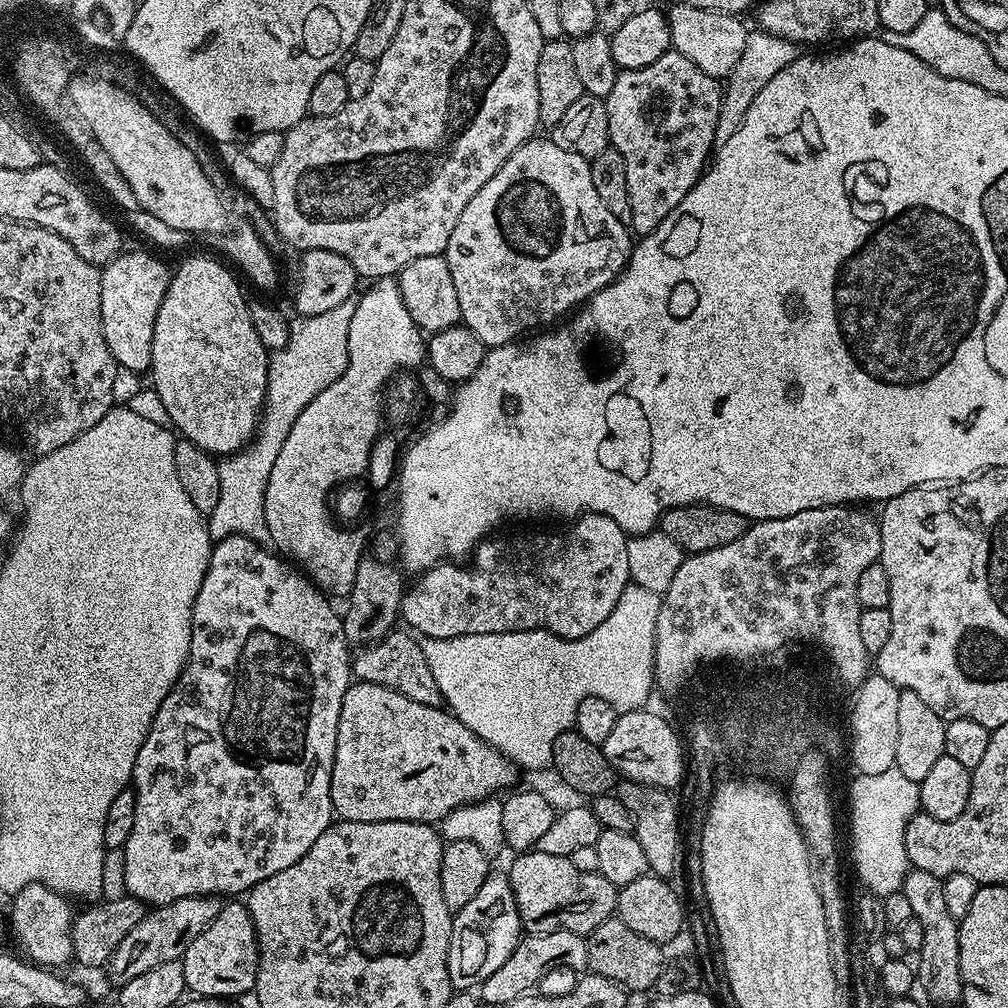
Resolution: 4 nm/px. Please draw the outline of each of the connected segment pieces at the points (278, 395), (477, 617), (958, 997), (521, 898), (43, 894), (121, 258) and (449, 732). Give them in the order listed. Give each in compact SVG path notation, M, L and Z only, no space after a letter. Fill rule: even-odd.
M347 300L342 302L342 306L334 306L334 310L326 310L326 314L300 316L298 322L292 324L286 346L271 353L268 362L268 389L256 435L239 452L219 461L218 506L214 506L212 515L207 517L208 533L213 541L225 540L228 536L245 536L255 544L269 543L270 530L266 526L264 491L270 470L298 414L302 414L302 410L310 406L314 397L322 394L322 390L326 390L326 386L330 386L330 382L337 380L346 370L350 318L354 318L355 309L355 303Z
M585 512L575 517L573 524L576 525L569 532L564 532L561 536L544 536L541 540L534 541L533 544L511 544L508 540L485 538L476 545L471 553L472 565L468 569L464 569L463 563L460 562L441 562L434 565L433 568L428 568L425 572L419 573L413 579L416 580L413 584L411 581L410 587L405 591L400 603L400 615L403 623L408 623L407 627L413 633L430 638L458 638L466 634L502 634L503 632L539 630L553 632L555 636L561 636L564 640L577 640L590 634L590 630L602 626L602 622L606 622L606 618L610 618L610 610L614 610L614 606L618 606L618 598L622 598L622 590L626 590L626 586L630 582L630 561L626 558L626 546L630 536L629 533L622 530L622 526L618 526L618 522L614 522L614 518L597 512Z
M909 867L902 890L910 901L912 919L922 922L922 946L918 953L918 959L920 959L920 964L918 963L919 987L924 987L925 994L932 1000L941 1000L944 1004L959 1005L964 995L964 983L960 973L960 926L946 906L946 901L942 895L943 885L944 881L941 877L926 874L926 870Z
M535 850L519 853L515 859L512 869L507 869L506 875L510 886L514 890L514 902L518 906L521 929L527 935L537 936L538 934L550 934L551 932L587 934L602 922L613 919L618 890L610 882L606 882L606 878L602 878L599 872L578 870L578 866L574 866L572 859L567 856L546 854Z
M41 884L26 886L15 893L12 900L12 932L20 943L20 948L31 963L39 966L56 966L73 959L72 954L72 921L74 911L69 897L59 896Z
M124 250L109 264L103 265L100 273L102 334L119 367L141 374L151 369L154 322L158 318L158 306L162 306L162 298L166 298L168 283L171 281L170 268L148 252Z
M353 683L342 698L336 753L332 767L332 807L342 820L390 822L405 820L435 825L446 814L464 804L495 797L503 788L511 789L518 768L508 757L490 746L443 707L422 706L386 686Z

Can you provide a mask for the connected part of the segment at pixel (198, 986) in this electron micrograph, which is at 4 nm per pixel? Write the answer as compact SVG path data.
M225 903L218 918L214 918L214 922L210 922L210 926L206 926L206 930L202 930L202 934L198 934L190 946L186 946L182 963L186 974L186 989L197 997L233 998L232 996L244 996L247 992L249 995L256 987L260 947L247 903Z

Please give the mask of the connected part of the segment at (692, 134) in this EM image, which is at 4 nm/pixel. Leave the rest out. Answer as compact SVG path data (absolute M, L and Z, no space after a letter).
M669 50L666 54L662 54L662 58L658 58L658 62L650 62L650 66L642 66L638 70L617 71L614 78L614 90L610 90L610 94L606 97L608 138L611 147L616 148L618 154L622 154L622 162L626 162L626 191L630 193L630 218L627 223L633 233L653 232L662 222L662 218L666 218L666 214L670 214L670 210L674 210L674 206L678 206L678 202L682 202L682 198L686 198L689 190L703 176L704 169L709 163L710 155L714 150L714 134L720 117L721 95L722 84L717 77L706 74L706 70L700 70L698 66L694 66L694 62L690 62L690 58L678 54L675 50Z

